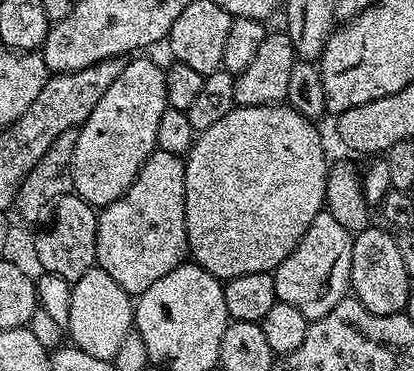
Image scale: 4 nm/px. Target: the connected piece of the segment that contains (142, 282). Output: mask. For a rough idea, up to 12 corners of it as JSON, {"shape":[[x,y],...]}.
{"shape":[[155,149],[101,207],[97,265],[143,294],[188,258],[186,163]]}

